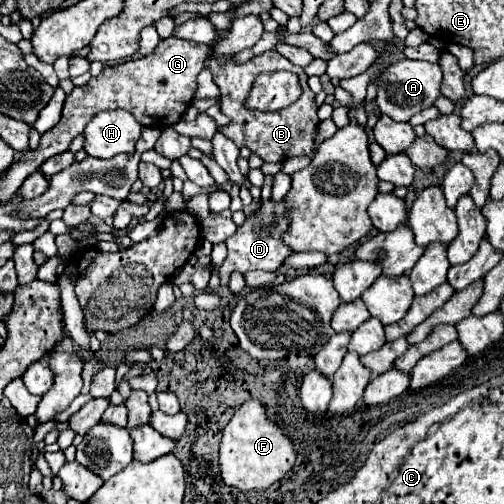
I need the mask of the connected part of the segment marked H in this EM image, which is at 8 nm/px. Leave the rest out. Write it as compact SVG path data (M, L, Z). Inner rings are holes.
M124 110L100 112L88 122L84 136L86 136L84 150L92 158L112 158L116 154L130 154L132 156L136 150L136 142L142 136L142 124L130 112L124 112Z

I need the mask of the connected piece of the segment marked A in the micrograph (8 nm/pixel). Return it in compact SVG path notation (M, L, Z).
M402 58L402 60L390 64L388 72L384 72L376 102L378 102L378 108L382 110L382 114L388 114L396 122L408 122L412 114L422 112L428 106L434 106L436 98L440 96L440 84L442 84L440 64Z

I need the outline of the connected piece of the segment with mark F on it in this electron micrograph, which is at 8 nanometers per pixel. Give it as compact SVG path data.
M258 400L244 402L224 428L220 442L220 472L228 486L240 490L266 490L270 484L278 482L296 460L296 450L274 422L266 418L266 408Z

